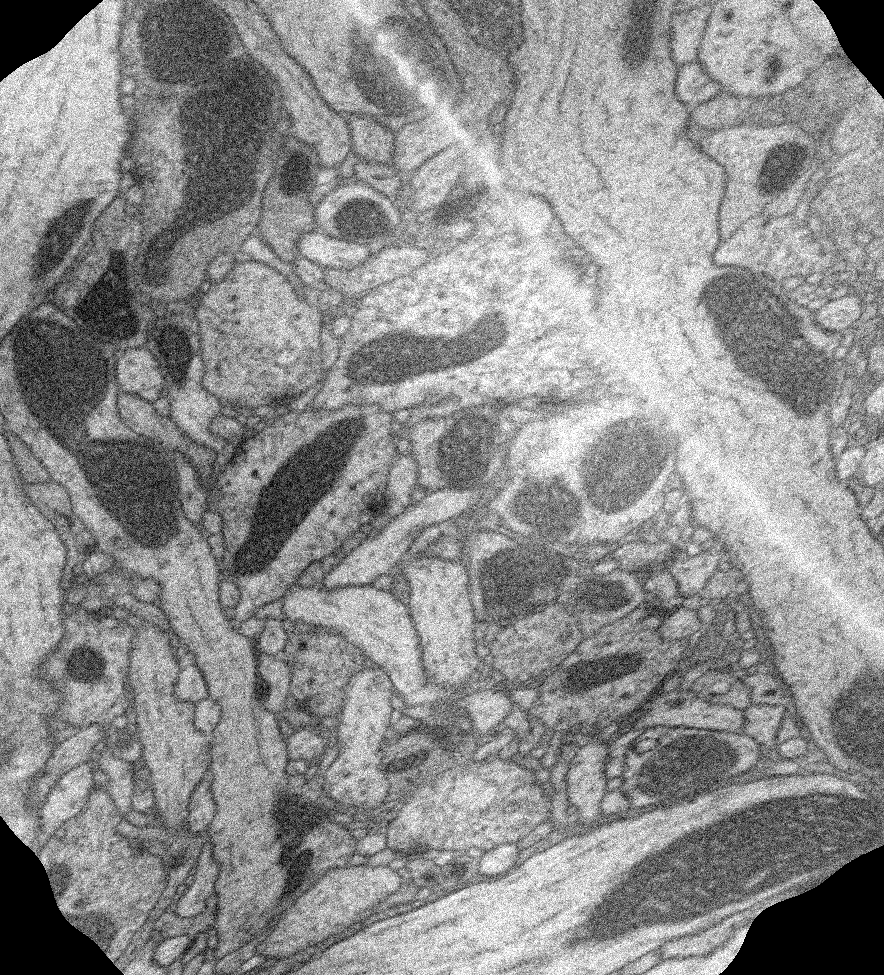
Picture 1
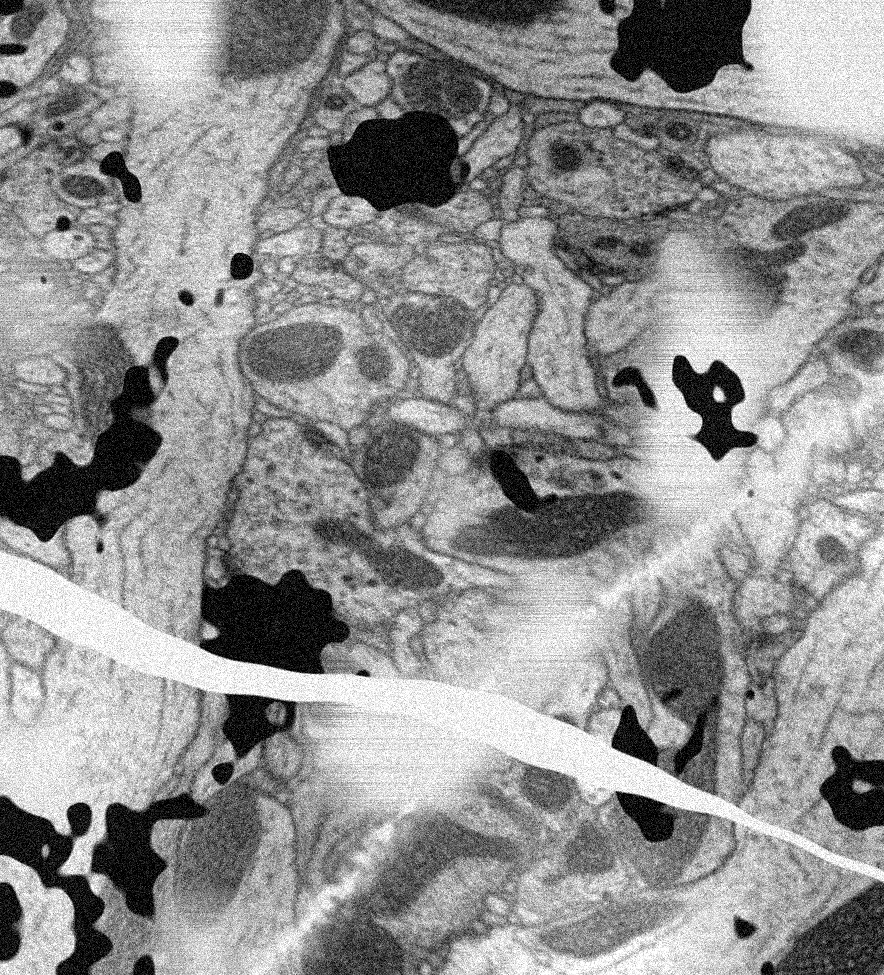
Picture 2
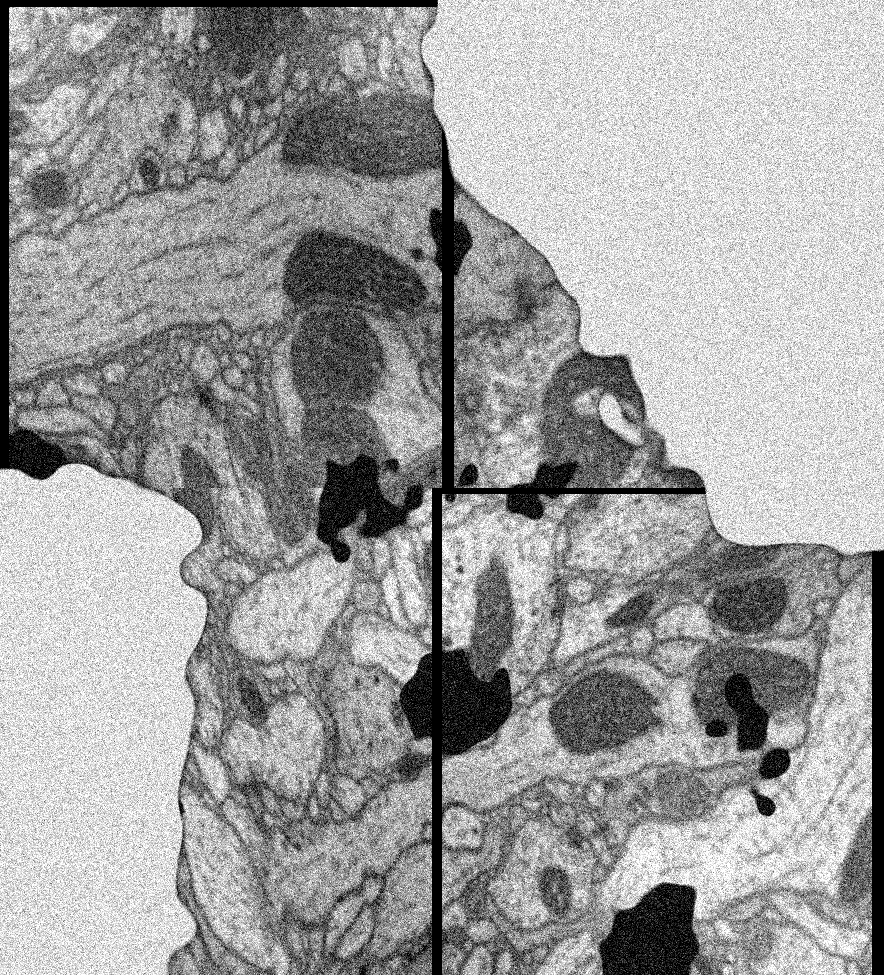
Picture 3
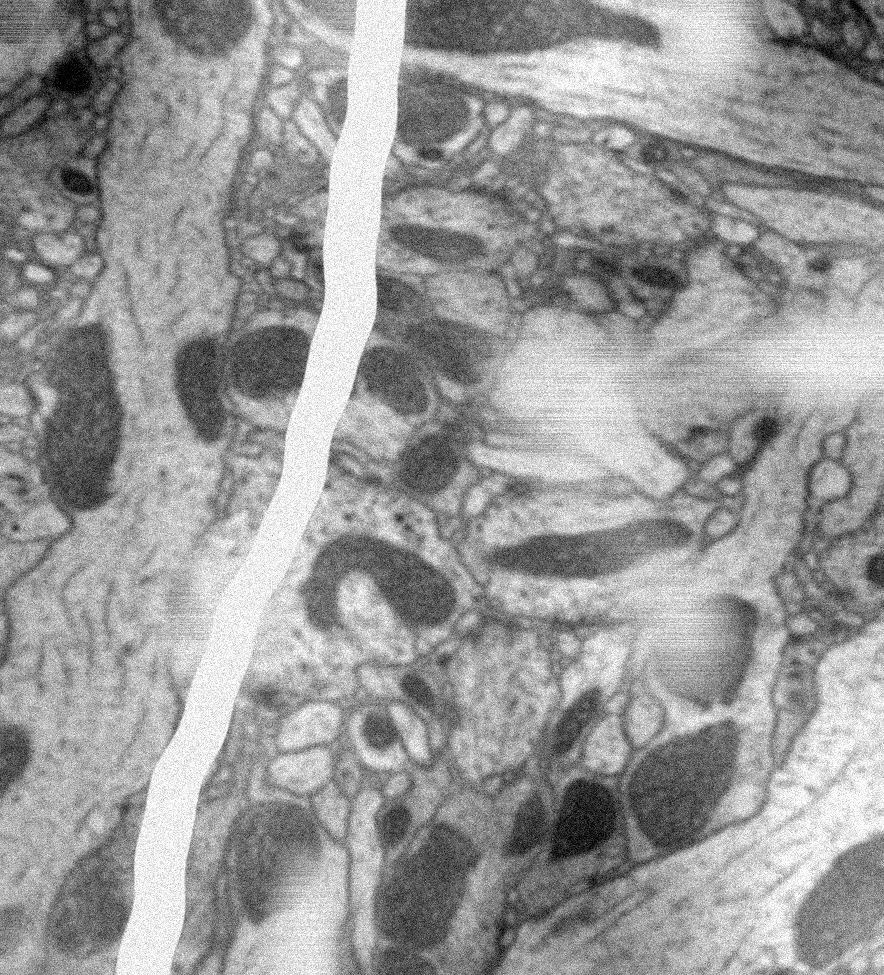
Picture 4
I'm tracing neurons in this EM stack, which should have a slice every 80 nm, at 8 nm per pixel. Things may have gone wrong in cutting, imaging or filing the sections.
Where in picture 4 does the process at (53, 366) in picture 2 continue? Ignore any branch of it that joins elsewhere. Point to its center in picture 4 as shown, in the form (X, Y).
(14, 400)

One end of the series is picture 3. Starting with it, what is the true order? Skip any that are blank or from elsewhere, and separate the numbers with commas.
3, 4, 1, 2

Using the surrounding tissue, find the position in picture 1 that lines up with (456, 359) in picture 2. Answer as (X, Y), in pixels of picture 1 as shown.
(471, 566)

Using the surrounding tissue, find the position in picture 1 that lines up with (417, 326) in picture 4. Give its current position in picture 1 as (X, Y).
(559, 580)

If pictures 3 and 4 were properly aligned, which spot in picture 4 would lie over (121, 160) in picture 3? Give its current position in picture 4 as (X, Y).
(59, 149)

